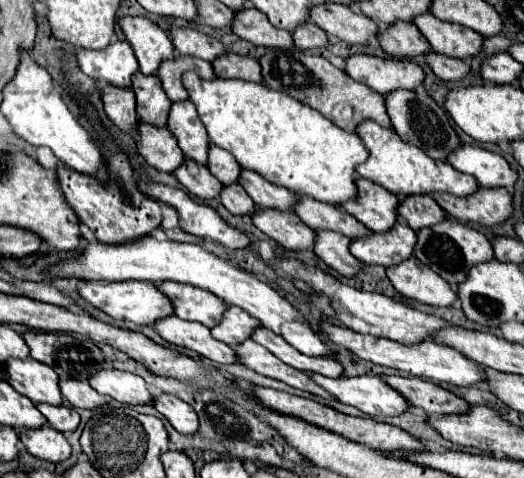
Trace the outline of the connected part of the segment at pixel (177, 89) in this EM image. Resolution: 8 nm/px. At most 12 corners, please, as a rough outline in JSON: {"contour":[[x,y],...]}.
{"contour":[[196,57],[164,61],[158,71],[170,101],[186,101],[182,85],[186,71],[216,79],[212,63]]}

